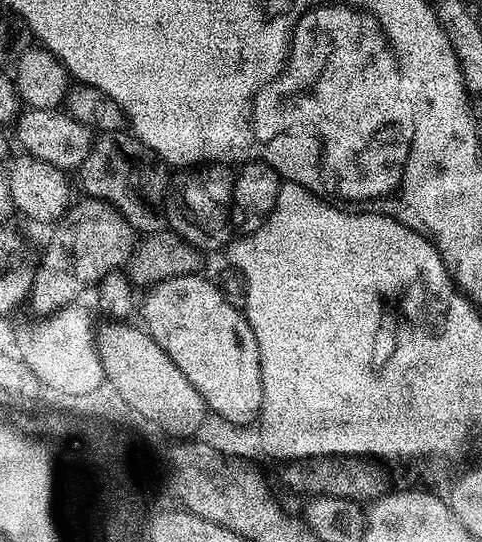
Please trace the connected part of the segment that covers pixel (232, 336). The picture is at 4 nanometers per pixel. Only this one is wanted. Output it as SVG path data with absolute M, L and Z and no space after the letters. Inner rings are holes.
M200 273L175 276L162 282L154 282L144 291L145 303L140 303L139 314L145 317L143 323L147 333L175 360L179 372L195 384L206 407L214 415L231 425L246 427L258 421L263 400L263 376L259 364L259 344L255 332L251 332L249 321L240 309L237 310L225 299L225 294L213 282L201 278Z

